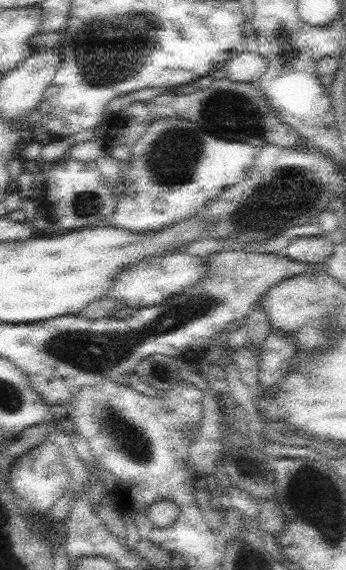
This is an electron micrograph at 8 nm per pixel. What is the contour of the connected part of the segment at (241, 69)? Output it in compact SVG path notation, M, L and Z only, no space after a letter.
M244 50L222 66L226 69L226 77L234 82L258 83L259 78L267 70L266 59L259 52Z

